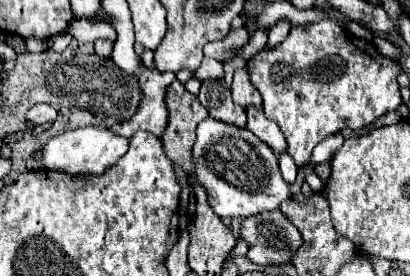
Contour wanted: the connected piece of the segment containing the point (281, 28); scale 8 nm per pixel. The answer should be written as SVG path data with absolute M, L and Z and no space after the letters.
M281 21L281 23L277 23L277 25L273 25L271 29L269 29L269 37L267 37L267 45L265 47L273 47L273 45L279 45L287 35L289 35L289 29L291 29L291 25L287 23L287 21Z

